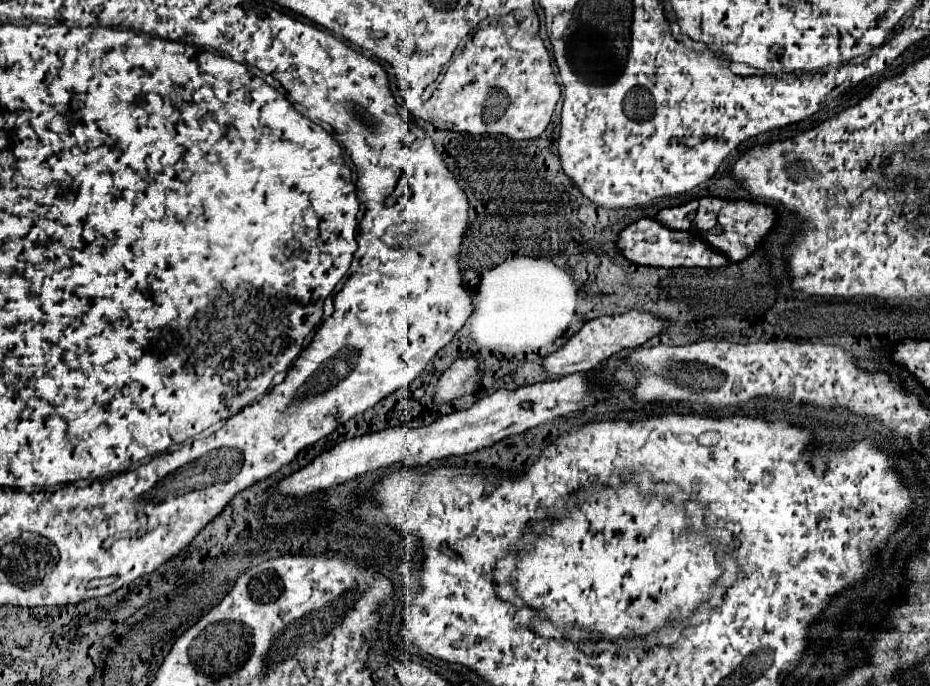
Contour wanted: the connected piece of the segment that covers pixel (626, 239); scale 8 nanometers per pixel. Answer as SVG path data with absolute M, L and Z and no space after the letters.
M643 217L619 233L617 249L625 255L627 261L645 267L719 267L727 263L727 259L721 259L721 255L713 255L713 251L709 251L709 247L705 247L701 241L695 239L693 243L687 243L683 239L685 233L671 231L655 219Z

